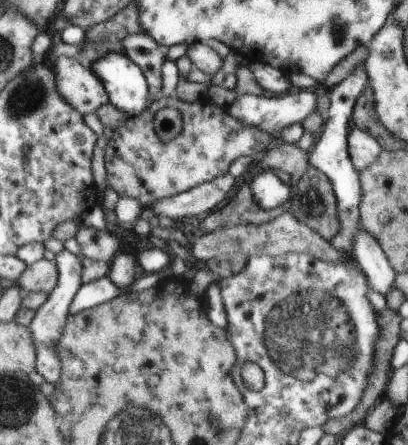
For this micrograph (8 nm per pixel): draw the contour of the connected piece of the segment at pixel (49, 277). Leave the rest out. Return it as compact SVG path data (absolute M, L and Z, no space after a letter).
M41 258L22 271L21 277L17 279L17 284L22 291L43 292L48 294L57 281L56 265L54 260Z

